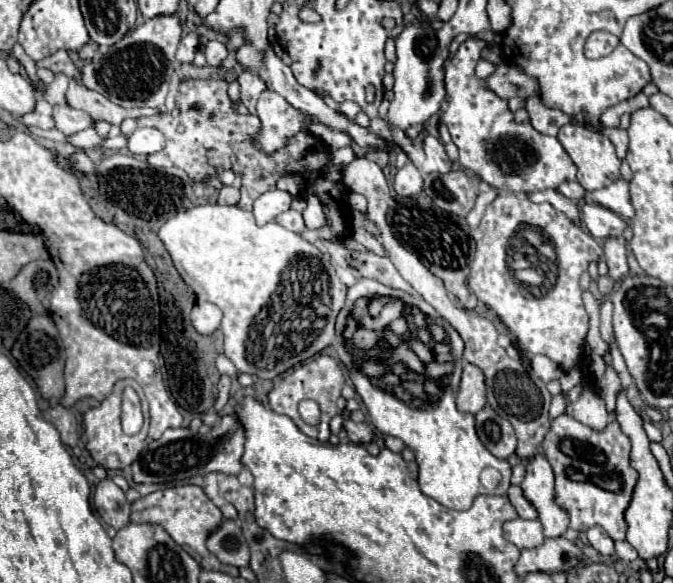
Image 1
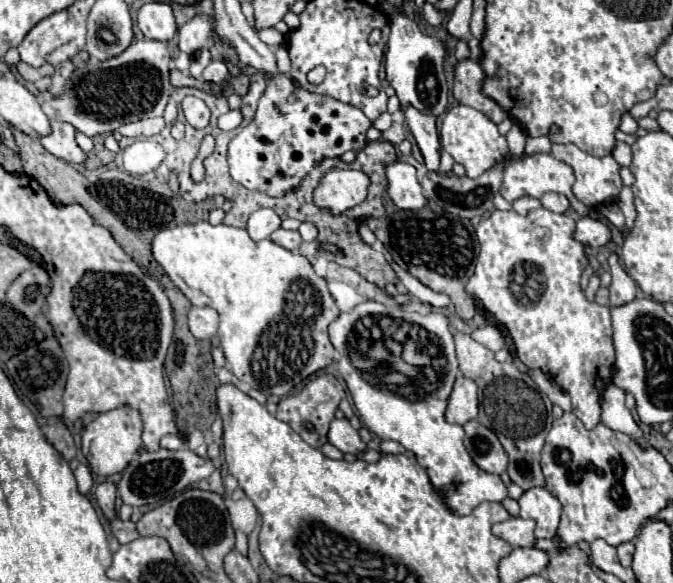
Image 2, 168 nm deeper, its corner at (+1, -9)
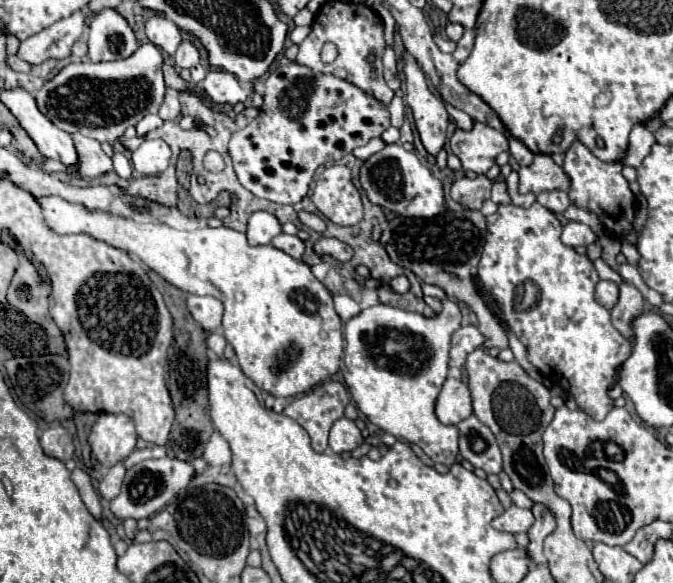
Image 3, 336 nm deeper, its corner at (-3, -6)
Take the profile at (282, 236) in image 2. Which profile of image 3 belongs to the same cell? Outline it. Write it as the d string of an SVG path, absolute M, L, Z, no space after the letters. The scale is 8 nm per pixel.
M278 234L272 242L270 242L274 248L290 254L294 260L302 260L302 254L304 254L304 242L296 236L288 236L288 234Z

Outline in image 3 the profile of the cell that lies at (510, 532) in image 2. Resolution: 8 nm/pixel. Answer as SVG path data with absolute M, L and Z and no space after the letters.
M512 504L510 508L506 508L500 516L496 516L492 520L492 526L496 530L516 534L516 532L528 532L528 528L532 526L532 520L534 520L534 516L530 510L522 510L522 508Z

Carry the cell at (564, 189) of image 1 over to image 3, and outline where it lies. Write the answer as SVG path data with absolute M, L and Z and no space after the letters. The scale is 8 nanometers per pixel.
M546 190L546 192L540 192L538 194L538 202L542 206L546 206L548 210L552 210L554 214L562 214L570 206L568 194L564 190Z

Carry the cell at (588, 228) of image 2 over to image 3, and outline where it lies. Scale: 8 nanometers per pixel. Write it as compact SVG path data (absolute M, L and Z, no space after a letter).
M568 222L568 224L562 228L560 240L562 240L566 246L588 246L588 244L596 242L596 234L594 234L586 224Z

